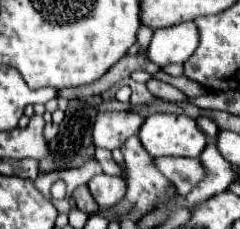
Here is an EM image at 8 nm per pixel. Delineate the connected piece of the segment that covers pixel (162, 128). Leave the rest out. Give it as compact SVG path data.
M151 114L145 118L141 130L139 130L139 140L143 148L147 150L149 156L199 156L205 148L205 134L197 128L195 120L189 116L177 116L177 114Z

